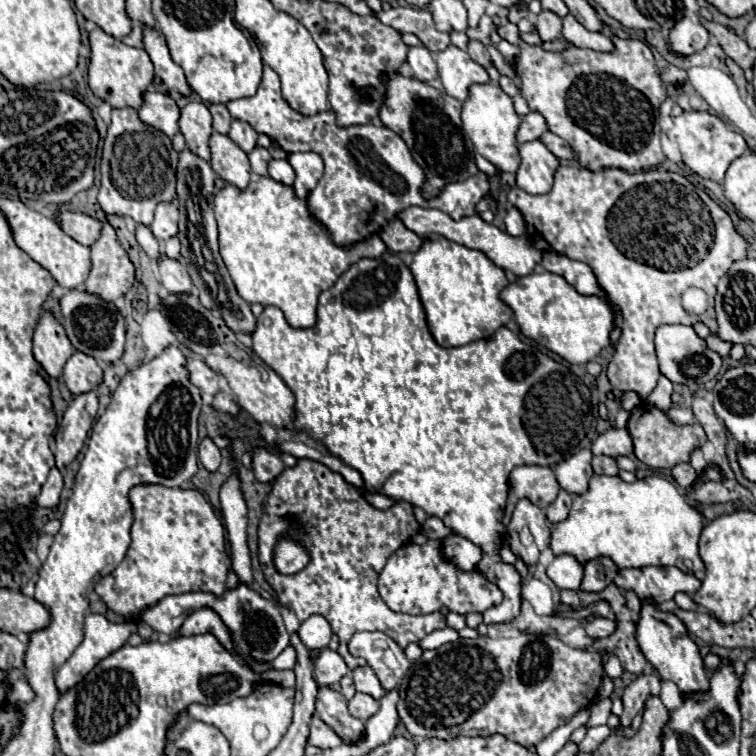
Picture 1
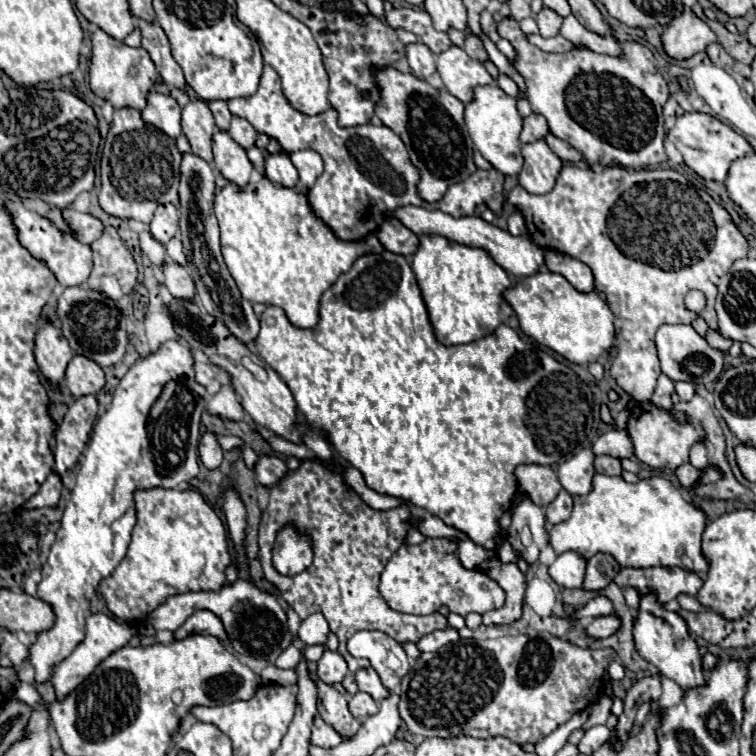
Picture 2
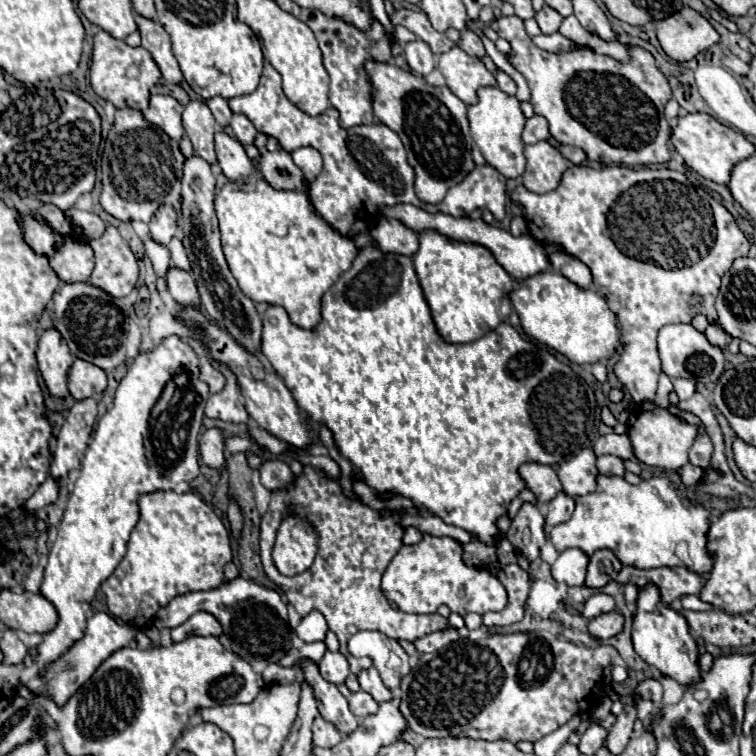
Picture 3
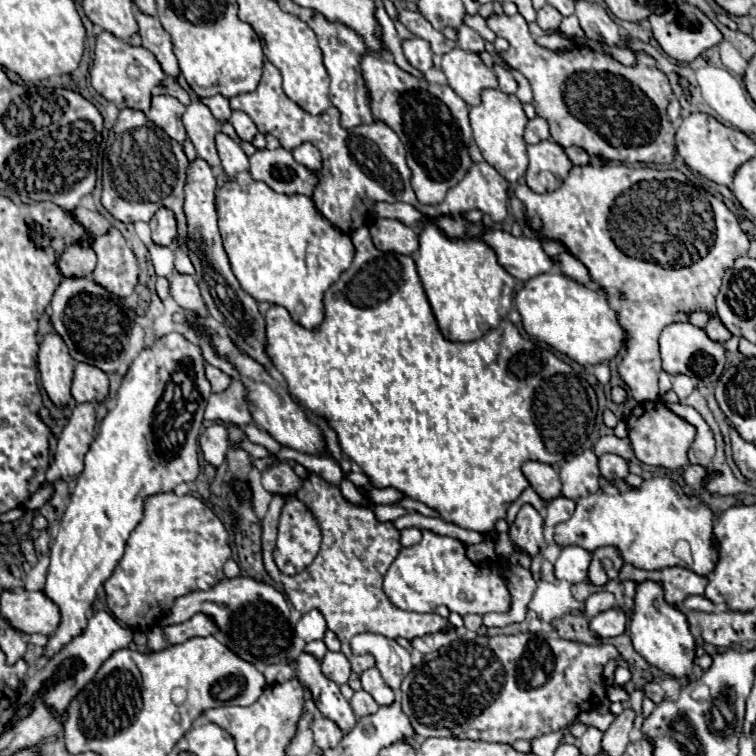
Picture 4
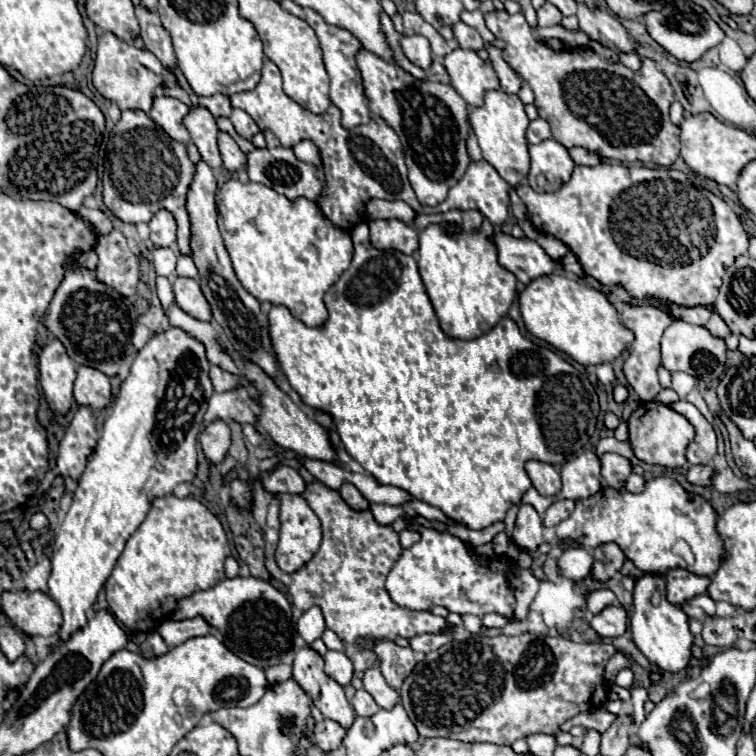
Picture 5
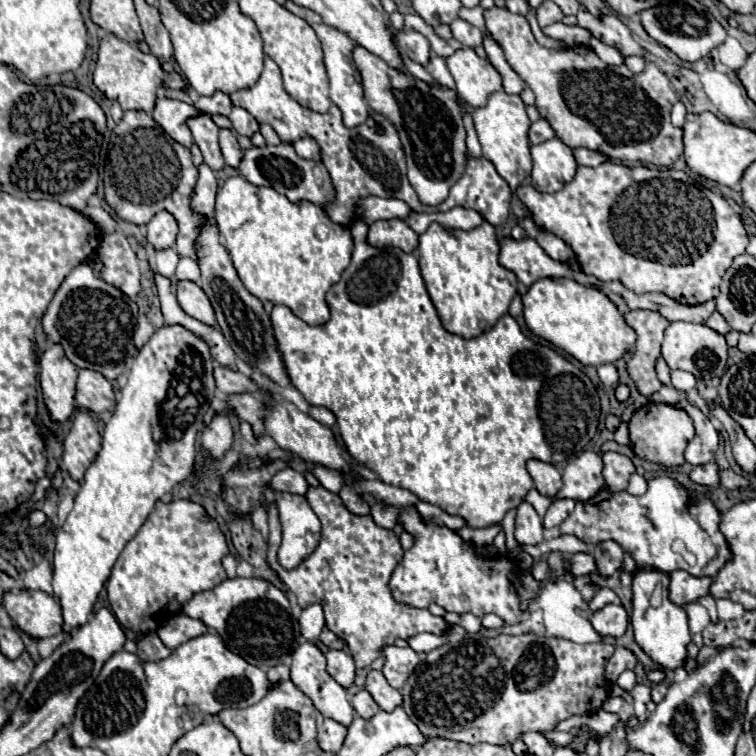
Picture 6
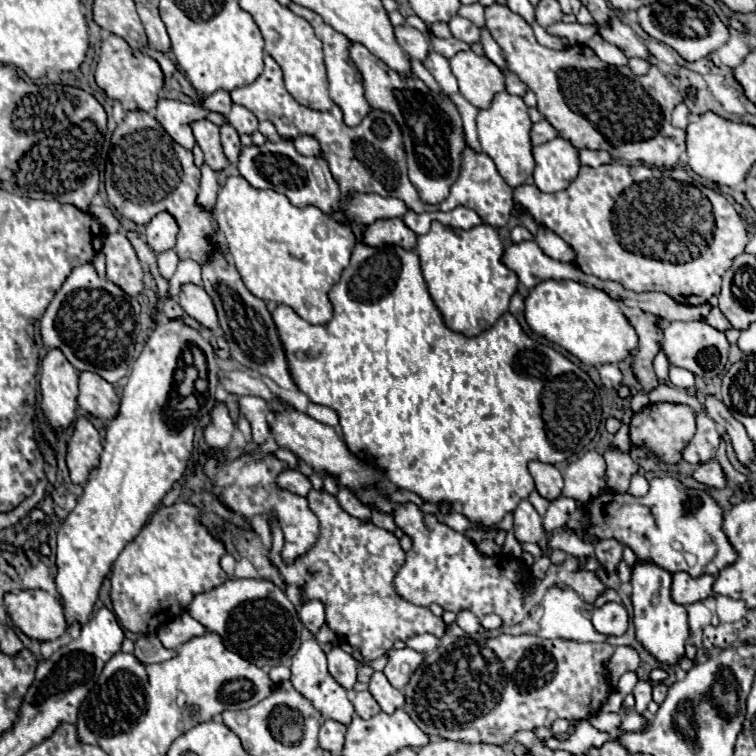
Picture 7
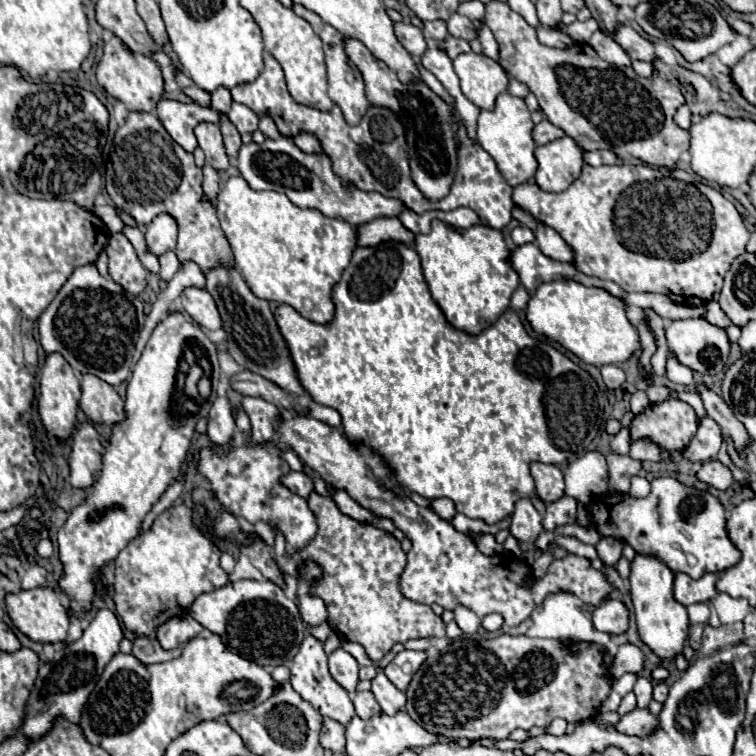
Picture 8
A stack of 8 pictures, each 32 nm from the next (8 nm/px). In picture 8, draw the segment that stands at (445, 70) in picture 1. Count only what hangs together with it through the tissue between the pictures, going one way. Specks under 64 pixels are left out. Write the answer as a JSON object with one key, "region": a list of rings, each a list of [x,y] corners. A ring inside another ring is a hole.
{"region":[[[458,54],[452,66],[460,78],[462,94],[482,110],[494,108],[496,96],[508,90],[508,74],[498,62],[484,54]]]}

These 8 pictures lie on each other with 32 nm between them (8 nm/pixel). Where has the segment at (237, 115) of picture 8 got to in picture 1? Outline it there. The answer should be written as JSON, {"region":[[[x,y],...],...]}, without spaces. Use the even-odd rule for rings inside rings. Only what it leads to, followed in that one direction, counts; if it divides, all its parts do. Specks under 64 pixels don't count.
{"region":[[[232,120],[232,128],[230,128],[228,136],[230,136],[230,140],[232,140],[236,146],[240,146],[246,154],[256,148],[256,138],[258,138],[258,134],[256,134],[256,130],[254,130],[250,124],[244,124],[244,122],[240,122],[240,120]]]}

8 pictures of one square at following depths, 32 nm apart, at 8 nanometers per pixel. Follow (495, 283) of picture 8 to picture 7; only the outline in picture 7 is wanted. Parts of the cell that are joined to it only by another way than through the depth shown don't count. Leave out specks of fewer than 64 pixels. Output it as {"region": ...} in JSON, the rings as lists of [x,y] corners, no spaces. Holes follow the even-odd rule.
{"region":[[[432,222],[430,232],[418,236],[416,254],[420,258],[422,276],[444,324],[452,332],[478,336],[508,310],[510,298],[518,288],[518,276],[500,262],[502,252],[504,244],[500,242],[498,230],[490,224],[454,230],[440,222]]]}

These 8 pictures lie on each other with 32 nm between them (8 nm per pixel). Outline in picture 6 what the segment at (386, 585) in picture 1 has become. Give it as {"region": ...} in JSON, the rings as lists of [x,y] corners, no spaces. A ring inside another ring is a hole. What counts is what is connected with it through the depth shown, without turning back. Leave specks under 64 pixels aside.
{"region":[[[414,508],[404,510],[398,522],[416,536],[414,546],[400,560],[390,576],[390,592],[396,602],[412,608],[428,608],[432,602],[446,608],[448,612],[464,614],[470,612],[478,618],[484,614],[498,614],[506,624],[516,624],[524,618],[518,608],[518,596],[512,588],[514,560],[508,556],[482,558],[476,554],[474,546],[464,542],[456,532],[446,526],[438,526],[432,520],[422,518]]]}

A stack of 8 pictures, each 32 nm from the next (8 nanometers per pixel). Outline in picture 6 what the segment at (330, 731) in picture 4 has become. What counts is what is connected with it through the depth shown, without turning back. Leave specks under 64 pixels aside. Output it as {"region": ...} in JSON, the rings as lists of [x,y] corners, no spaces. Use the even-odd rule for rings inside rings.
{"region":[[[324,718],[324,722],[318,722],[318,746],[328,752],[328,754],[336,754],[340,750],[340,744],[344,742],[346,736],[346,728],[330,718]]]}

